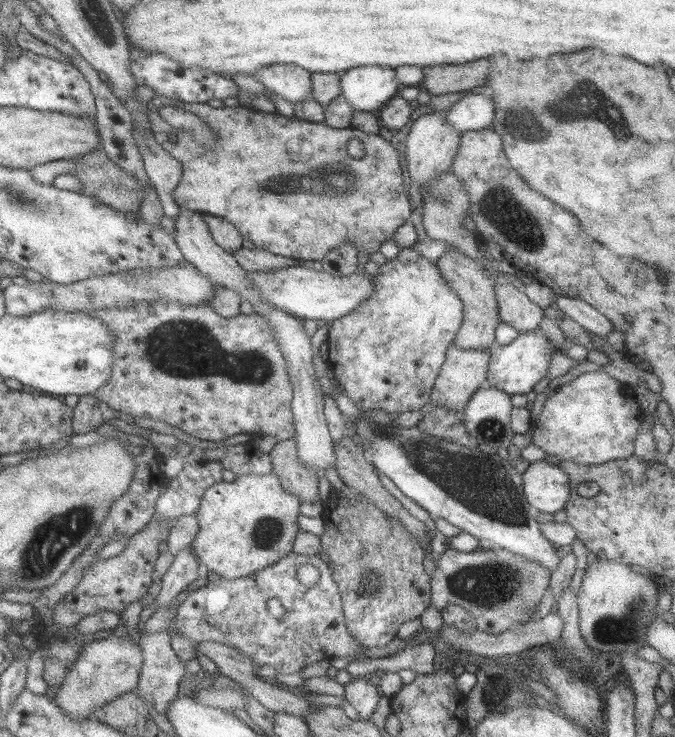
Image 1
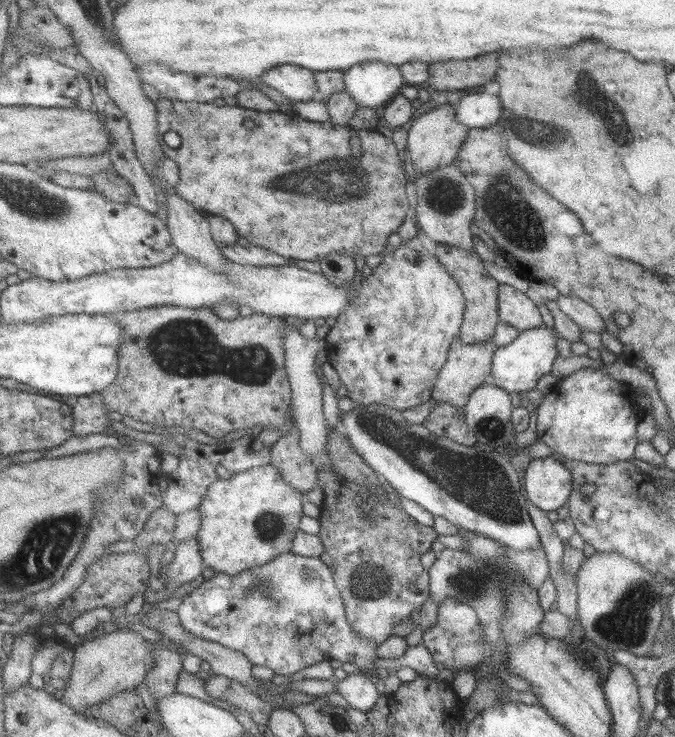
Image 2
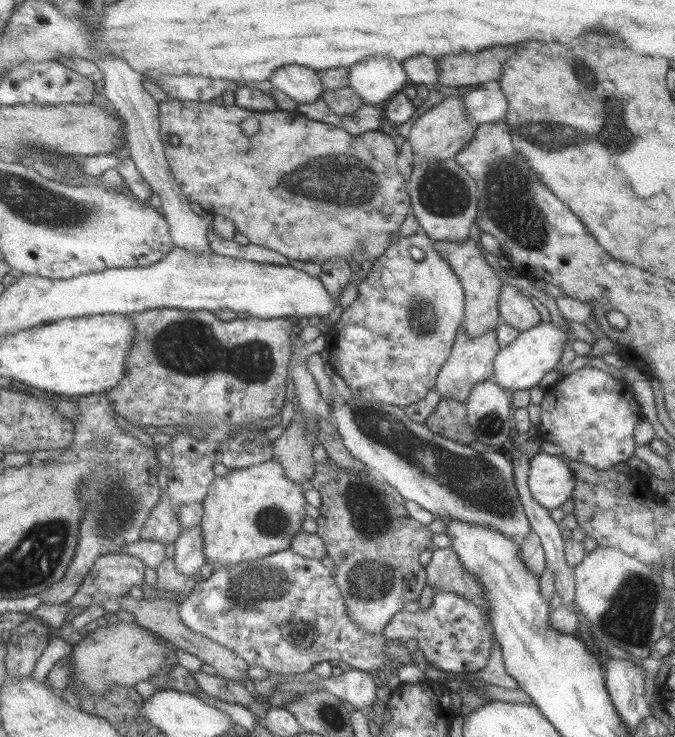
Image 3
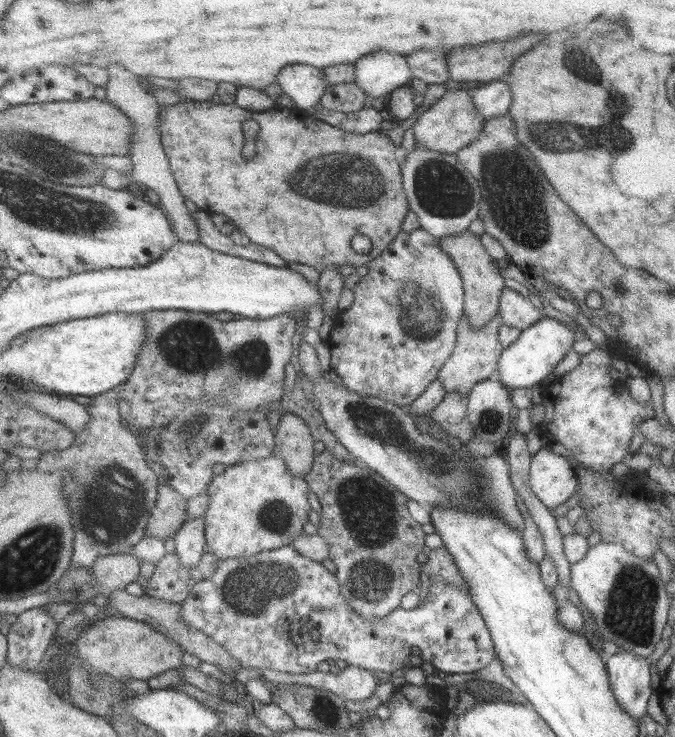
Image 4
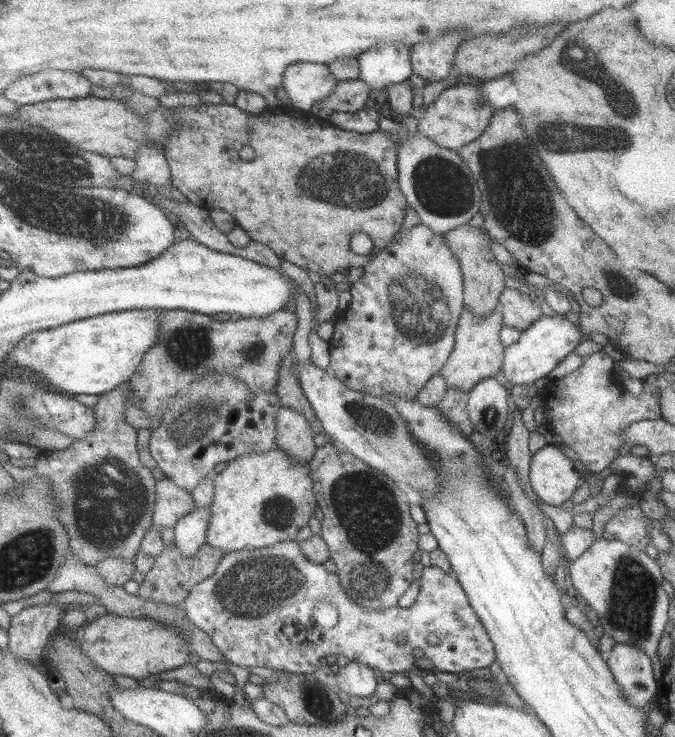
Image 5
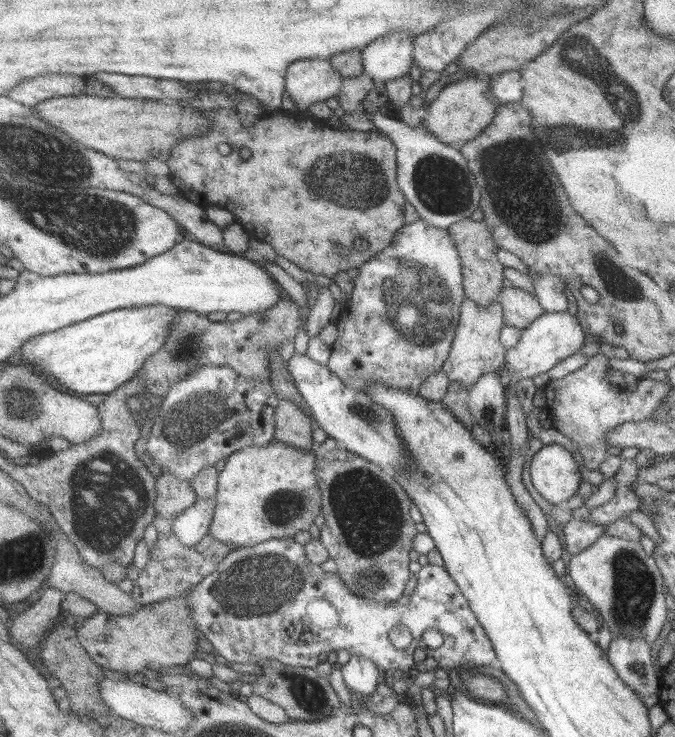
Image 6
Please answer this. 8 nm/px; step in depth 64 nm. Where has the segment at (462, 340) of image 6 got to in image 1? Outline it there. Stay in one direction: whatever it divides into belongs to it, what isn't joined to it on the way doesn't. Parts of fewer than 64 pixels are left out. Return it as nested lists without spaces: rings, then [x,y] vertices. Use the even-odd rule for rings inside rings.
[[[453,343],[436,380],[432,405],[463,411],[488,374],[489,351],[466,349]]]

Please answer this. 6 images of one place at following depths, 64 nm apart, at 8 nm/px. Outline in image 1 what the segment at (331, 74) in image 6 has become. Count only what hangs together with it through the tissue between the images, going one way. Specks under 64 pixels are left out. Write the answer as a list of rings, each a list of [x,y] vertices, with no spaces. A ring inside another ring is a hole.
[[[272,64],[258,70],[255,78],[269,91],[291,103],[307,101],[314,96],[312,72],[296,64]]]

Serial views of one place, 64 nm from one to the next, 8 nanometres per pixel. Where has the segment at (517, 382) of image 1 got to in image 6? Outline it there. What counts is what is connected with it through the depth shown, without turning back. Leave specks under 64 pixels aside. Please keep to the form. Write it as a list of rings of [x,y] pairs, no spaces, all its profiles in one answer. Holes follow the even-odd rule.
[[[565,312],[544,313],[528,328],[520,332],[520,338],[507,351],[506,370],[518,380],[529,378],[541,372],[547,372],[557,362],[579,352],[585,343],[585,334],[575,316]]]

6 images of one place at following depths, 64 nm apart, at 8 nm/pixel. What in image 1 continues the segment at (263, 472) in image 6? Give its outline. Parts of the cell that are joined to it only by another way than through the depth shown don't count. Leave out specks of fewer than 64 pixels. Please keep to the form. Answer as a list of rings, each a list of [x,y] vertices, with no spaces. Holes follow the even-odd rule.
[[[274,471],[238,475],[232,481],[218,482],[203,497],[197,512],[200,531],[191,547],[205,571],[231,580],[249,576],[294,552],[301,529],[301,502],[295,493],[287,492]]]

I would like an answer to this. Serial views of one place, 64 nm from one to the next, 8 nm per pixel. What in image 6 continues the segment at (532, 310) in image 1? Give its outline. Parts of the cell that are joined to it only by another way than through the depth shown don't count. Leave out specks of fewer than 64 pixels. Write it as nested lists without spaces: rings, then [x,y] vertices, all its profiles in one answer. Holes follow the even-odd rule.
[[[507,287],[499,292],[497,303],[502,306],[502,316],[505,326],[521,332],[528,328],[539,316],[544,314],[537,300],[519,288]]]

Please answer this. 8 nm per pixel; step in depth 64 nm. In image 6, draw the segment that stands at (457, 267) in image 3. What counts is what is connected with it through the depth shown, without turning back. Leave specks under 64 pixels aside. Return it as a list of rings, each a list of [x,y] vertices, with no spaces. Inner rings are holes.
[[[467,217],[455,222],[448,229],[458,244],[457,248],[464,268],[464,288],[467,299],[473,300],[479,306],[489,306],[491,302],[497,300],[495,294],[497,290],[501,292],[501,280],[503,280],[503,266],[499,264],[495,256],[497,246],[491,238],[491,228],[488,227],[485,220],[477,221]]]

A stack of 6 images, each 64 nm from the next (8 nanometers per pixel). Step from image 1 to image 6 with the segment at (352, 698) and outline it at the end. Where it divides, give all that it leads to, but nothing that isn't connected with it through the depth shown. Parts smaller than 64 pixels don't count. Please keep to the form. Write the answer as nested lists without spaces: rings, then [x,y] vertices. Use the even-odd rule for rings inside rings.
[[[363,655],[351,656],[343,665],[341,672],[347,689],[363,699],[373,694],[379,683],[387,679],[380,666]]]

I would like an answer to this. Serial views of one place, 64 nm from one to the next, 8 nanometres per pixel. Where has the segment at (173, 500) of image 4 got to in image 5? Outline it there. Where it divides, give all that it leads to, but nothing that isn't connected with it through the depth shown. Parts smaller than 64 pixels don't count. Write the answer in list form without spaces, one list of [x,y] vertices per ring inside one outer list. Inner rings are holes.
[[[168,477],[161,479],[156,485],[158,499],[153,527],[157,530],[161,526],[175,528],[178,520],[195,508],[196,500],[191,491],[182,489]]]

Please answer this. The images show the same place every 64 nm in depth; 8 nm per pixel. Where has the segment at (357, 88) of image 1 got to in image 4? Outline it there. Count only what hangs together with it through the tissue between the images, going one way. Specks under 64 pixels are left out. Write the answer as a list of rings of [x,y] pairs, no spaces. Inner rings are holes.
[[[371,52],[356,63],[354,80],[370,98],[379,98],[409,84],[414,77],[406,54],[397,52]]]

